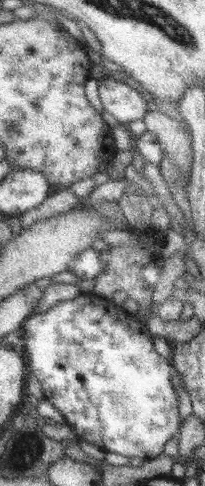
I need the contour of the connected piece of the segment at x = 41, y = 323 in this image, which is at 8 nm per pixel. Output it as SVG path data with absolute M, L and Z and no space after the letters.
M89 287L83 293L72 300L57 303L44 313L33 313L22 324L23 351L29 356L29 367L41 382L44 399L50 401L53 407L66 420L66 427L76 433L78 440L95 445L103 452L116 453L127 458L139 457L141 460L153 460L164 453L164 446L179 432L180 414L178 409L177 395L173 388L171 376L174 365L169 359L161 357L154 348L157 340L149 333L146 324L141 323L135 314L129 313L123 306L115 304L111 298L99 296L91 291Z

